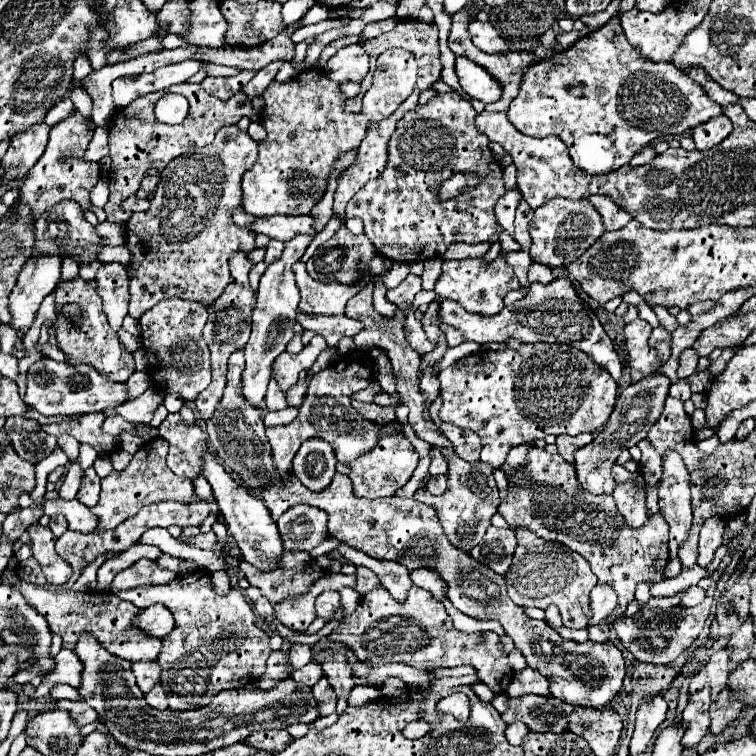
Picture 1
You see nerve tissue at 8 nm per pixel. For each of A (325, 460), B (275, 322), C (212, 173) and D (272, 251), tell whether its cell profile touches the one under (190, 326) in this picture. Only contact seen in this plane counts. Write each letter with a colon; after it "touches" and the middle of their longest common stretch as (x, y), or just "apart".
A: apart
B: apart
C: touches (178, 298)
D: apart

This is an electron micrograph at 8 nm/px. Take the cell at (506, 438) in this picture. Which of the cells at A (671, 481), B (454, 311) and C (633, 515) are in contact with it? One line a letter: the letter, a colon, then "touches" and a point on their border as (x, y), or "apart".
A: apart
B: touches (577, 349)
C: apart

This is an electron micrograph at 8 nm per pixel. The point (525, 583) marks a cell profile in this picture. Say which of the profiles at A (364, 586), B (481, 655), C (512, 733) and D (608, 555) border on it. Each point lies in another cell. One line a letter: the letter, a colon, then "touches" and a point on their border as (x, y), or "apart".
A: apart
B: apart
C: apart
D: touches (563, 545)

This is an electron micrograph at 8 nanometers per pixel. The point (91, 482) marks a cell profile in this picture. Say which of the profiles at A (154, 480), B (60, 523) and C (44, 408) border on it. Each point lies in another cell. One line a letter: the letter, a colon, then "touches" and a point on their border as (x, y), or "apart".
A: touches (98, 495)
B: apart
C: apart

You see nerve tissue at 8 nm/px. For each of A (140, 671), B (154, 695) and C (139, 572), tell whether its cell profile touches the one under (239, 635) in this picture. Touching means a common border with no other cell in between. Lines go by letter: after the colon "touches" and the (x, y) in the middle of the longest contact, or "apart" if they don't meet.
A: touches (160, 670)
B: touches (165, 693)
C: touches (148, 584)

